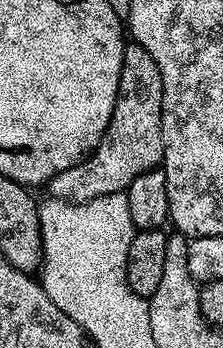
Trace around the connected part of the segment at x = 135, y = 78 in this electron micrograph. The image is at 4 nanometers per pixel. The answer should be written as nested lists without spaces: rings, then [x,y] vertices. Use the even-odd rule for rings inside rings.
[[[134,42],[124,45],[122,54],[122,74],[120,75],[120,89],[116,95],[114,114],[110,118],[108,128],[104,131],[104,137],[100,139],[100,145],[90,153],[78,166],[70,166],[70,170],[62,170],[54,179],[46,185],[47,195],[53,200],[69,200],[71,204],[85,204],[94,198],[102,198],[106,194],[124,192],[138,178],[138,174],[149,172],[152,168],[160,168],[164,159],[162,142],[162,74],[158,74],[158,62],[142,50]]]

